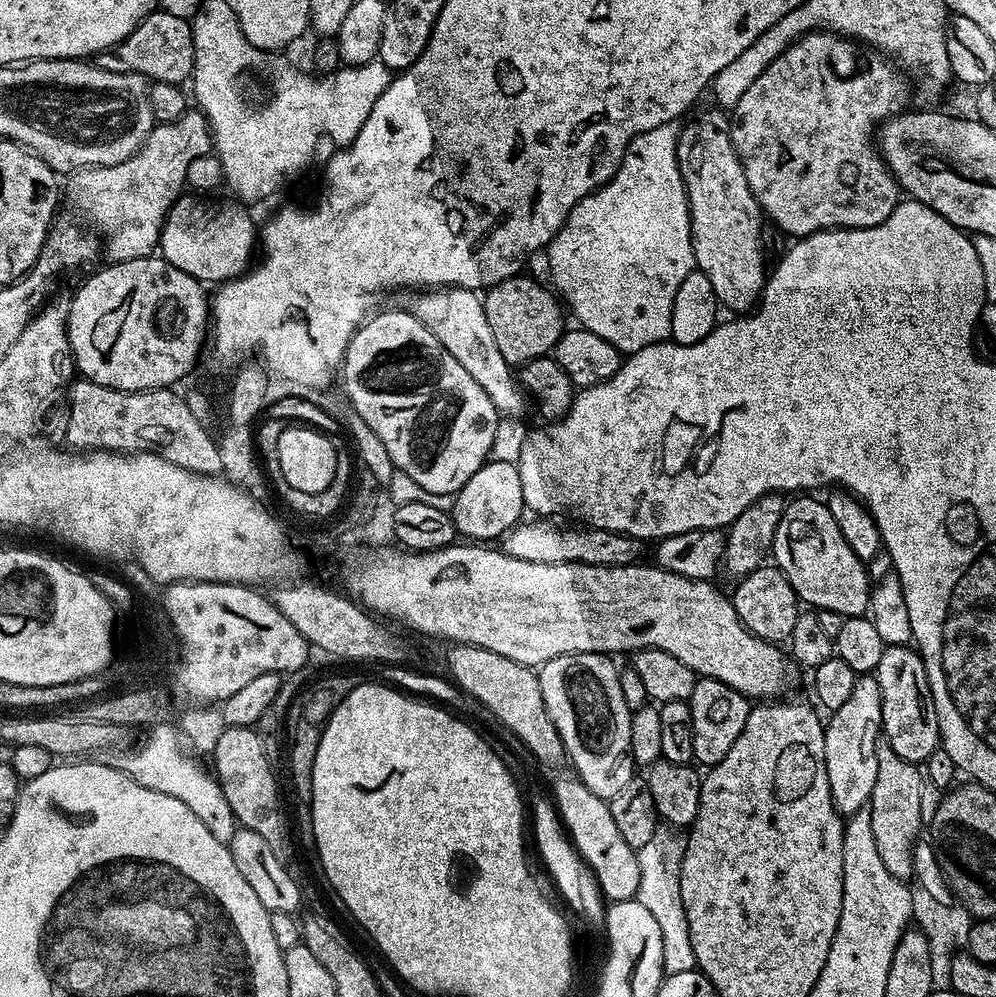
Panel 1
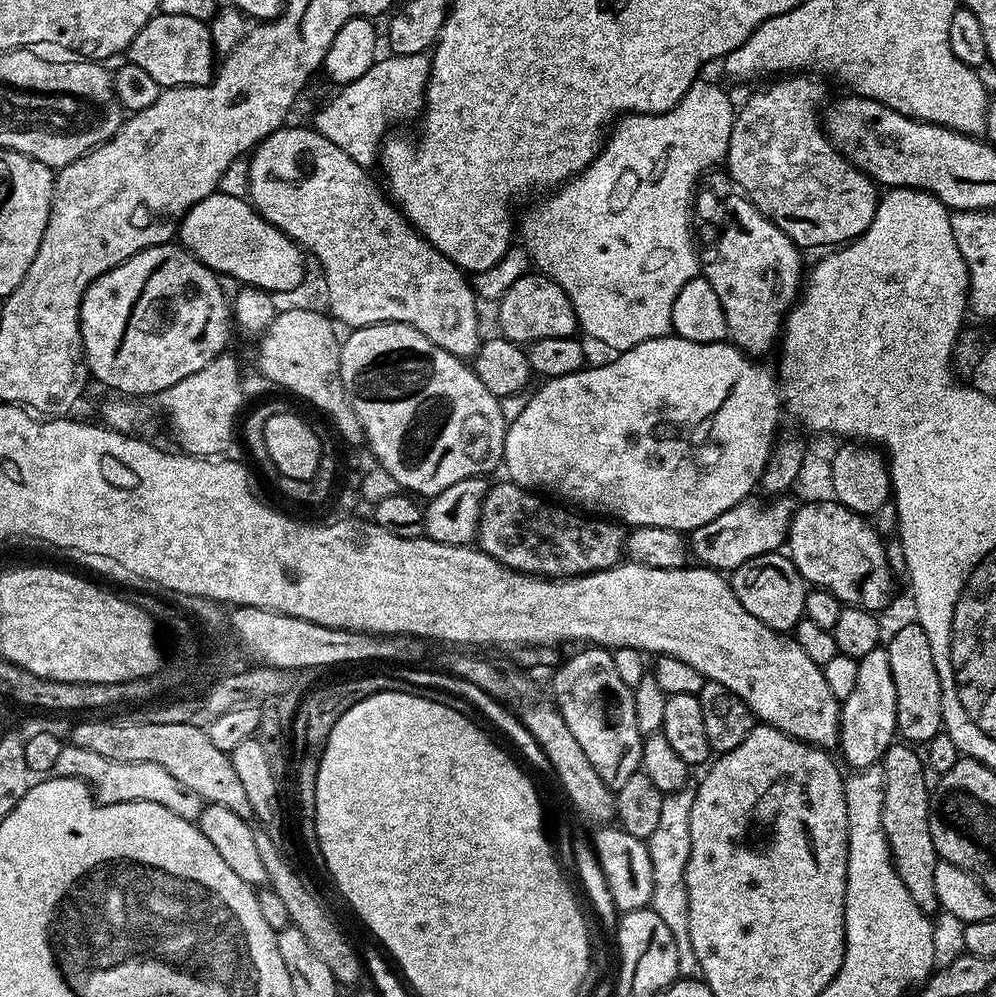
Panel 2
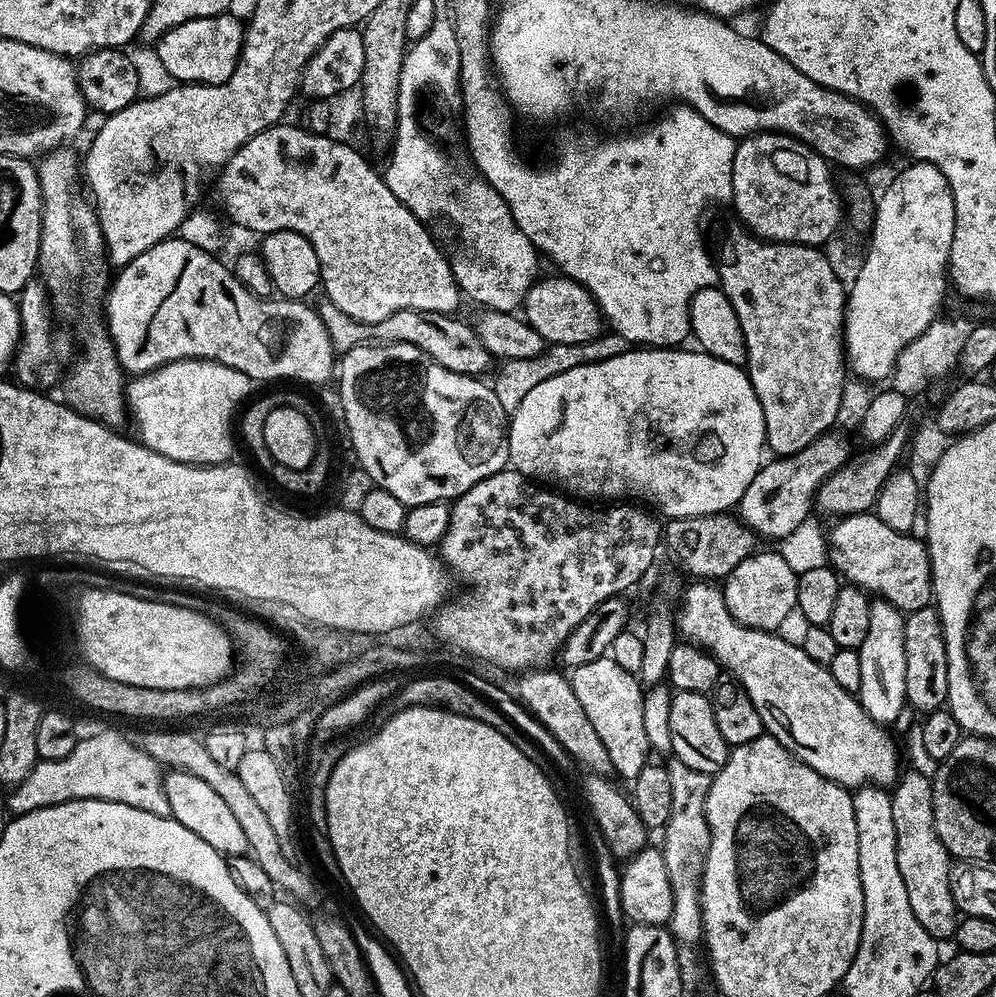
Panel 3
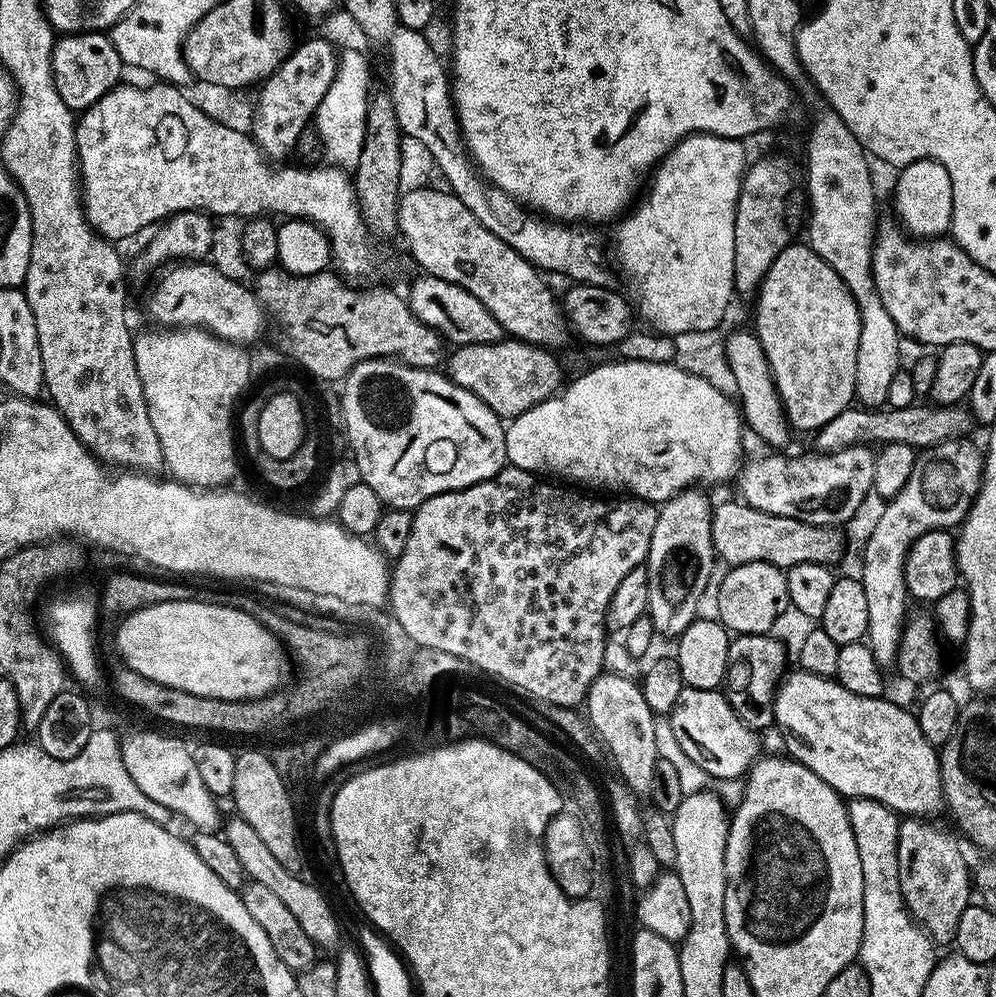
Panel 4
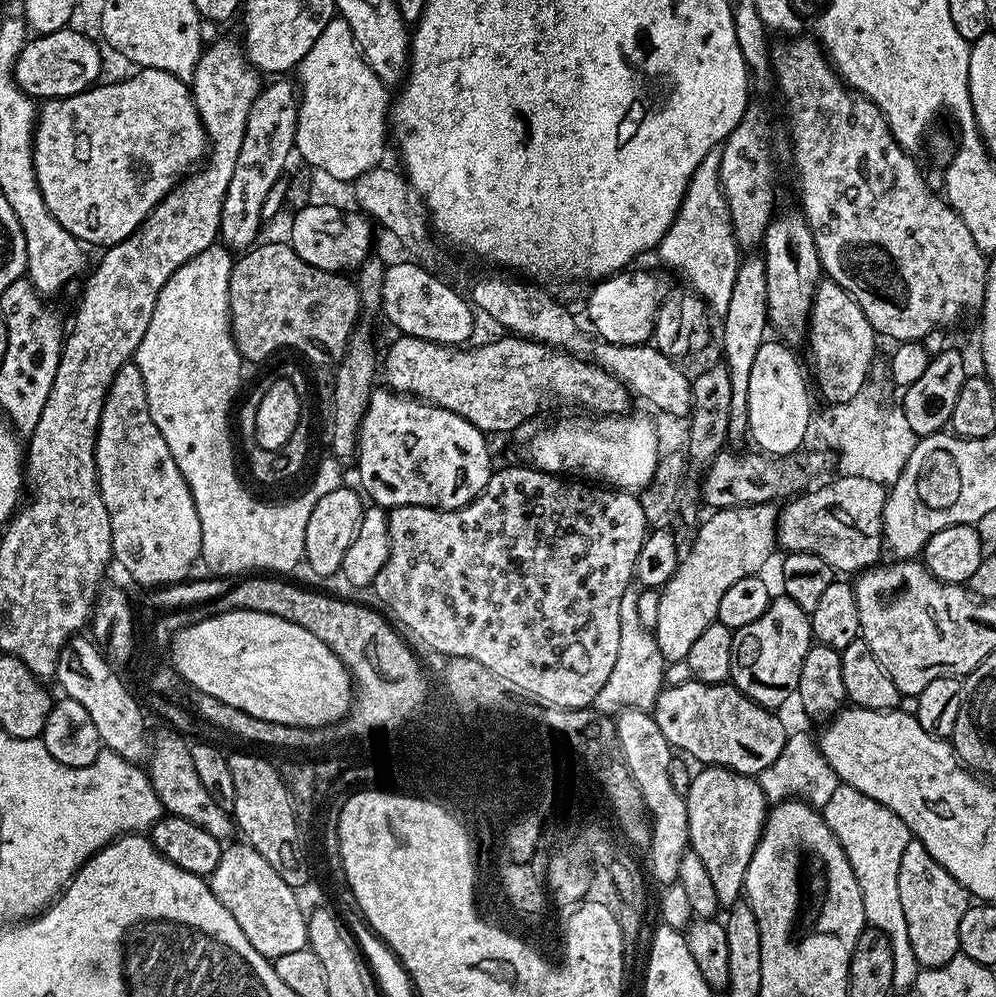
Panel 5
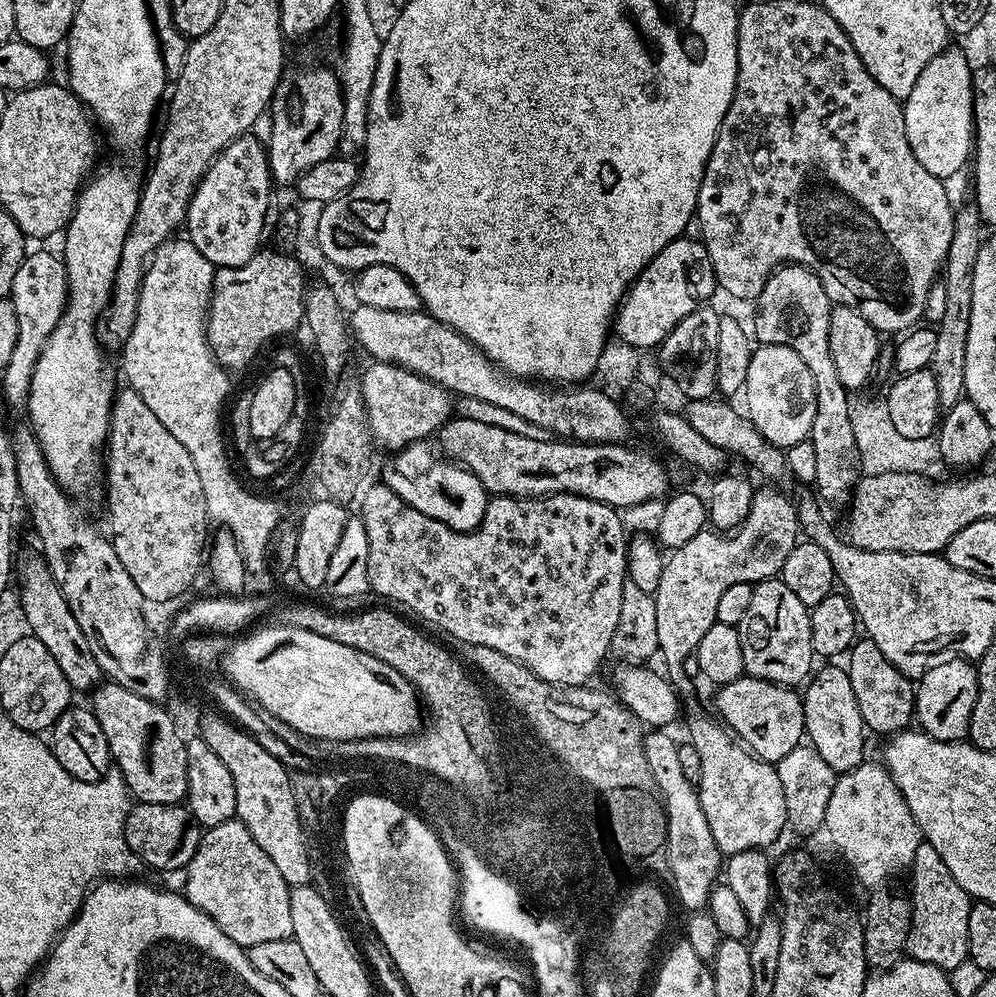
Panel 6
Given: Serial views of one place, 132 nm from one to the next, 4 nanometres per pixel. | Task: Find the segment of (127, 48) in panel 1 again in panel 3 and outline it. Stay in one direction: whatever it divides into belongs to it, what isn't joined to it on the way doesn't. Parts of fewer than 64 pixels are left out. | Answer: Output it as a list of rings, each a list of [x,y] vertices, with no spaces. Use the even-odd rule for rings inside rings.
[[[232,14],[223,16],[211,16],[210,18],[194,18],[182,22],[182,26],[174,26],[166,34],[162,34],[160,40],[155,41],[156,56],[160,64],[173,76],[173,81],[194,84],[221,84],[234,74],[234,66],[240,60],[240,47],[244,41],[245,25],[239,24]]]

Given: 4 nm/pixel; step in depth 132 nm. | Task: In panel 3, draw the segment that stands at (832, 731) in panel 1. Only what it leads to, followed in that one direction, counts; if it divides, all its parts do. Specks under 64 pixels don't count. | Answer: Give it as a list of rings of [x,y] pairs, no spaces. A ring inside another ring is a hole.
[[[882,598],[872,600],[870,606],[870,627],[862,646],[858,649],[862,662],[862,686],[858,693],[860,704],[874,718],[874,722],[885,726],[906,712],[906,634],[904,633],[905,613],[899,612]]]

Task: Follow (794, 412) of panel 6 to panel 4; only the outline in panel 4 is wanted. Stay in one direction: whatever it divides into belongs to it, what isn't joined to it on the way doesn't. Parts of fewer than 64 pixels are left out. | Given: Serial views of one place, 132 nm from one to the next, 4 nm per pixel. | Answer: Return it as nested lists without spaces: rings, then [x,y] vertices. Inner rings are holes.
[[[755,331],[732,332],[729,336],[725,335],[723,341],[731,373],[734,374],[738,384],[736,396],[745,425],[758,434],[759,438],[762,438],[768,446],[786,443],[790,425],[772,377],[770,362],[766,362],[766,352],[762,350]]]

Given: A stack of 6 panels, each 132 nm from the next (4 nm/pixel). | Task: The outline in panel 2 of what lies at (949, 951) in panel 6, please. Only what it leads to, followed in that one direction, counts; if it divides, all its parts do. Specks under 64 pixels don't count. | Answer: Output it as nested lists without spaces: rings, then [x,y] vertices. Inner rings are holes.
[[[893,742],[884,751],[882,767],[884,770],[882,830],[886,830],[892,865],[896,868],[898,878],[902,878],[902,886],[910,890],[910,898],[914,898],[914,902],[925,914],[932,914],[932,911],[940,908],[940,903],[938,894],[934,894],[934,866],[938,857],[934,850],[934,838],[930,838],[928,821],[930,791],[926,788],[923,777],[926,765],[921,753],[911,743]]]

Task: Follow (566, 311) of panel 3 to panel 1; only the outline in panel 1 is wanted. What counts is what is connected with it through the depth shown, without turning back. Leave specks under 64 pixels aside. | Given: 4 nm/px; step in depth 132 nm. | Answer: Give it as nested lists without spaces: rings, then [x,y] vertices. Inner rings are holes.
[[[521,274],[495,284],[483,293],[486,322],[490,322],[494,342],[498,342],[498,350],[502,350],[502,358],[506,358],[508,364],[519,366],[527,360],[549,355],[560,340],[560,335],[566,331],[565,309],[561,301],[549,292],[538,281]]]

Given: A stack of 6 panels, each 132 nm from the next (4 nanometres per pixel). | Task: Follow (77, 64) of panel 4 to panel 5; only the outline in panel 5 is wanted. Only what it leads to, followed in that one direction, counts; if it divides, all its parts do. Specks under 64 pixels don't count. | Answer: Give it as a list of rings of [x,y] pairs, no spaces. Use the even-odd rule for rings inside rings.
[[[69,26],[45,36],[36,34],[25,44],[22,54],[18,54],[12,76],[27,96],[40,102],[57,100],[85,92],[101,79],[101,45],[96,45],[86,33],[75,32],[74,29]]]

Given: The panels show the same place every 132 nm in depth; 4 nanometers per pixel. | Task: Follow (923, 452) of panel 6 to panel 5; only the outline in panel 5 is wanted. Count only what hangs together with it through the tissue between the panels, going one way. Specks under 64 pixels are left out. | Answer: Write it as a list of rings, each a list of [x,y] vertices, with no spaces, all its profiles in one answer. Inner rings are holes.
[[[868,394],[855,396],[850,398],[850,402],[833,404],[825,409],[821,416],[819,413],[813,419],[810,428],[840,455],[839,471],[845,476],[870,478],[870,482],[885,486],[898,482],[898,474],[902,474],[918,439],[914,430],[910,430],[903,410],[898,406],[887,408],[871,400]]]

